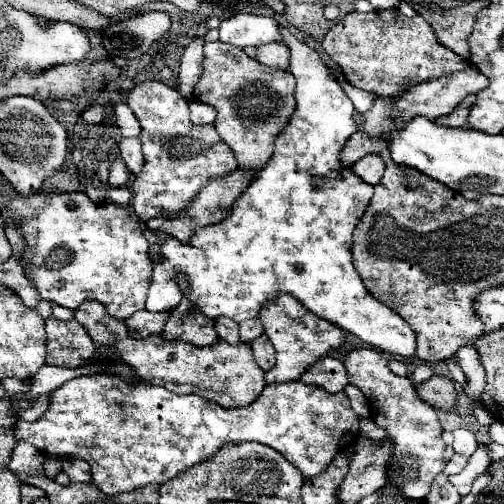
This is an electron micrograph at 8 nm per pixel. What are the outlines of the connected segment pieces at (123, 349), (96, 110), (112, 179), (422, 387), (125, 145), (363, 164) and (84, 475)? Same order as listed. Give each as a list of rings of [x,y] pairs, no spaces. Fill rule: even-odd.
[[[84,301],[74,311],[74,319],[84,325],[92,341],[110,347],[114,353],[118,353],[144,383],[162,385],[178,395],[196,393],[228,409],[250,405],[264,389],[264,371],[256,363],[248,343],[228,345],[226,341],[218,341],[210,347],[196,347],[184,341],[166,341],[162,335],[132,339],[128,335],[126,325],[110,317],[98,301]]]
[[[88,105],[82,111],[82,119],[86,123],[100,123],[104,119],[104,107],[100,107],[100,105]]]
[[[122,161],[112,163],[109,169],[108,185],[114,188],[122,187],[126,185],[126,181],[128,181],[128,169],[124,167],[124,163]]]
[[[432,375],[428,381],[416,385],[416,391],[420,399],[424,399],[434,409],[440,409],[444,413],[458,413],[456,409],[458,393],[454,389],[454,383],[448,377]]]
[[[122,139],[120,141],[120,155],[126,163],[126,167],[136,175],[142,171],[144,167],[144,157],[142,157],[142,145],[140,145],[140,139]]]
[[[368,153],[368,155],[364,155],[360,161],[356,161],[356,163],[352,165],[352,169],[354,169],[354,173],[360,175],[366,183],[376,185],[376,183],[380,183],[380,179],[382,179],[382,175],[384,175],[384,161],[382,161],[378,155]]]
[[[68,457],[64,459],[64,465],[62,465],[64,473],[72,479],[72,481],[90,481],[90,467],[88,463],[76,459],[76,457]]]

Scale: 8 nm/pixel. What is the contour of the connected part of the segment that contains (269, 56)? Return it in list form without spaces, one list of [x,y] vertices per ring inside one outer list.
[[[268,43],[258,49],[256,59],[274,69],[288,69],[290,55],[288,55],[288,47],[280,45],[280,43]]]

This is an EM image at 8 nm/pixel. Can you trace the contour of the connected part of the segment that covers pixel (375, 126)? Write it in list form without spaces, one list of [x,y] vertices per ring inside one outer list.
[[[474,67],[464,69],[464,71],[456,71],[456,73],[446,75],[446,77],[430,79],[430,81],[420,83],[420,85],[412,85],[400,97],[394,97],[394,99],[378,99],[374,103],[374,107],[366,115],[360,117],[360,131],[364,131],[370,137],[384,137],[384,139],[388,139],[394,129],[400,129],[412,117],[424,115],[426,119],[434,121],[434,119],[450,113],[466,95],[480,93],[486,87],[488,87],[488,77],[482,75],[480,71],[476,71]]]

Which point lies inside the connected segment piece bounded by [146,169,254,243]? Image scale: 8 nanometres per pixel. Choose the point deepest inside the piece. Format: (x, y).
(214, 203)

